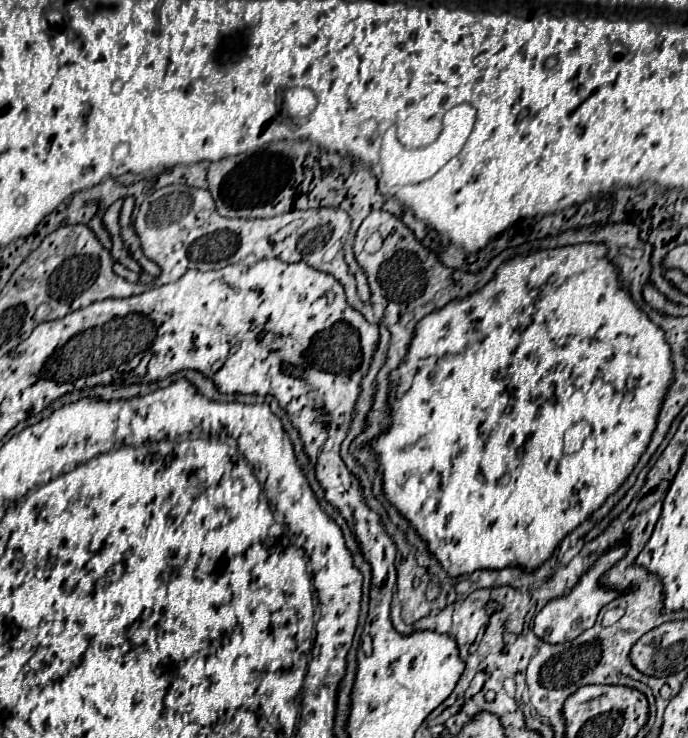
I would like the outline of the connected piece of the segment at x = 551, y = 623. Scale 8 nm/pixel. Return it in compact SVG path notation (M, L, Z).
M613 546L607 554L603 554L595 564L593 568L583 575L579 584L571 590L571 594L567 596L561 596L561 598L555 598L551 600L537 616L535 616L535 634L541 638L541 640L547 640L549 644L561 644L561 642L567 642L567 640L573 640L577 638L581 632L585 632L587 628L591 628L595 624L597 614L605 606L609 604L613 598L617 598L617 590L609 590L608 588L601 587L599 585L599 579L601 574L611 568L611 564L615 564L619 558L623 558L623 554L627 552L627 546Z

